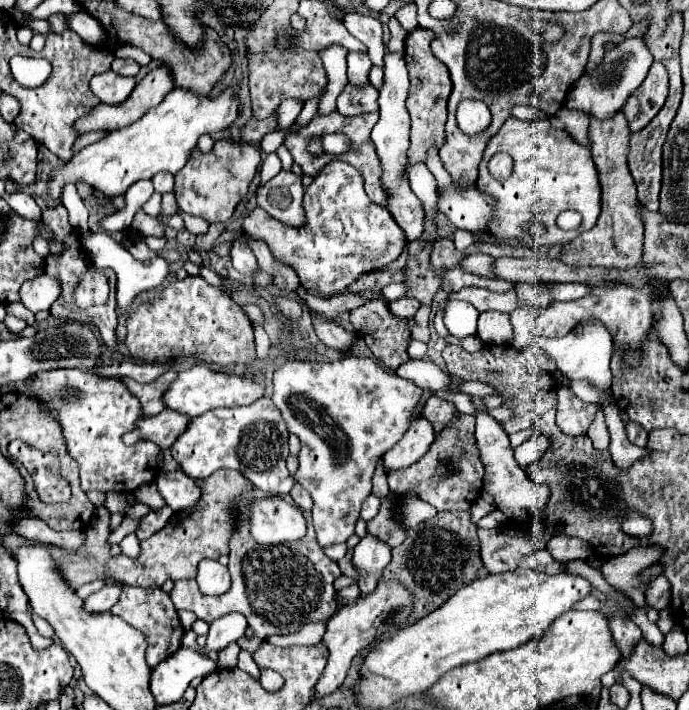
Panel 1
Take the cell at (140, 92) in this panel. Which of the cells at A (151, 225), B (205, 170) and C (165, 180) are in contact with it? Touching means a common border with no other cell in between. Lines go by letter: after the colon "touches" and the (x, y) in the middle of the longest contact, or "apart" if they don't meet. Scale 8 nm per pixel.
A: apart
B: apart
C: apart

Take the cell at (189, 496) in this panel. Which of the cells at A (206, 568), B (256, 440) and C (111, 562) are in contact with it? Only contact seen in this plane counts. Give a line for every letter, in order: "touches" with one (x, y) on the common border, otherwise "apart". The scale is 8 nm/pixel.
A: apart
B: touches (187, 474)
C: touches (196, 502)

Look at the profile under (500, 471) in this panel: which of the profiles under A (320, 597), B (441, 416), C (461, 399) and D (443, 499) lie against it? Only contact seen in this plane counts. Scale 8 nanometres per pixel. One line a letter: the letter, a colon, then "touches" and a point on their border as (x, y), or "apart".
A: apart
B: apart
C: touches (474, 405)
D: touches (479, 453)

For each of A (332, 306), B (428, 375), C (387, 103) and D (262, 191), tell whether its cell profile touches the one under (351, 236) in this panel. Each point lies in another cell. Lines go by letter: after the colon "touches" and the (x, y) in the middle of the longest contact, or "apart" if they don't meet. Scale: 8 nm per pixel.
A: touches (320, 294)
B: apart
C: touches (397, 224)
D: touches (284, 222)

